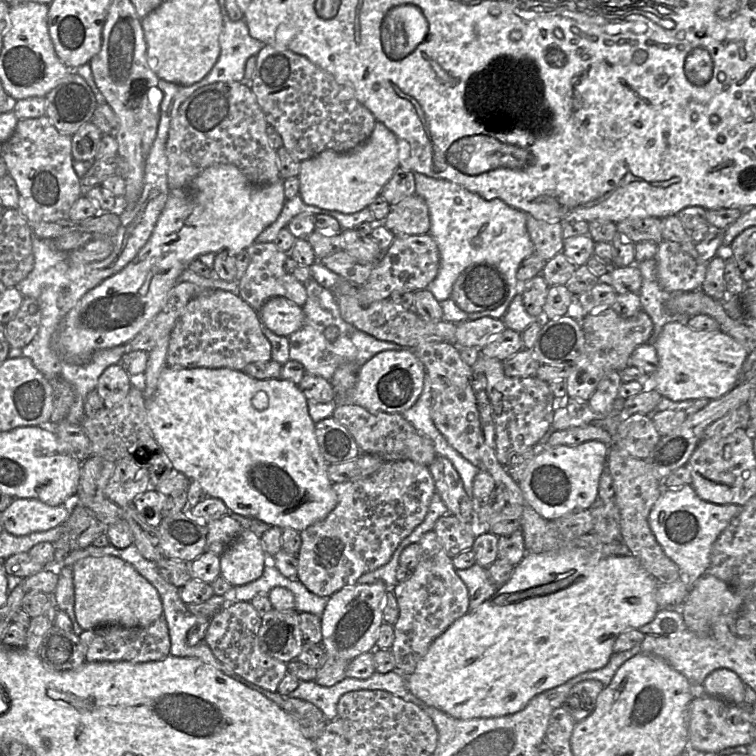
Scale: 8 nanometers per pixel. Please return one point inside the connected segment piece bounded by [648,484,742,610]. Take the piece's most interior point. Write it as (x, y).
(685, 526)

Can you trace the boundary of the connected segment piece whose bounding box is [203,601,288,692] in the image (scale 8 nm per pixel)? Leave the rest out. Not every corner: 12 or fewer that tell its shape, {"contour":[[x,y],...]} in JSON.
{"contour":[[229,602],[204,642],[239,676],[277,692],[287,663],[259,645],[262,617]]}

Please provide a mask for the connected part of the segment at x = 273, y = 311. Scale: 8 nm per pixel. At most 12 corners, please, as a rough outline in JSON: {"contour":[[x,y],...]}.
{"contour":[[284,297],[266,301],[263,326],[285,337],[300,329],[302,307]]}

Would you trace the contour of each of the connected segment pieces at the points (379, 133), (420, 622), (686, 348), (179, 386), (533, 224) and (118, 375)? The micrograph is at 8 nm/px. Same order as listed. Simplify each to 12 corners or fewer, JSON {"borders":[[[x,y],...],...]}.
{"borders":[[[376,121],[346,153],[301,161],[305,204],[352,214],[398,167],[397,137]],[[434,530],[420,539],[390,648],[412,674],[469,611],[464,582]],[[664,325],[644,383],[672,401],[724,396],[749,354],[721,330]],[[165,367],[147,423],[230,512],[301,532],[337,494],[292,381]],[[527,216],[534,251],[548,261],[563,250],[562,222]],[[120,364],[106,368],[96,386],[105,408],[122,401],[130,376]]]}

